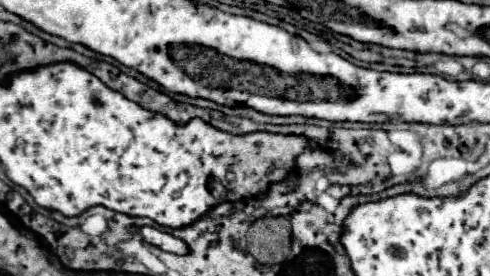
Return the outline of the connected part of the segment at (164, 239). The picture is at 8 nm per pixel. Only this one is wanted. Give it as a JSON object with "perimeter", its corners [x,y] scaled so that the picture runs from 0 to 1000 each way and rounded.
{"perimeter":[[[294,815],[294,822],[282,822],[278,844],[282,844],[298,880],[306,880],[306,888],[331,895],[331,902],[339,902],[339,909],[359,909],[363,924],[367,924],[367,917],[371,917],[371,924],[384,917],[384,895],[380,895],[376,873],[367,873],[363,859],[355,859],[355,851],[347,851],[347,844],[335,844],[335,837],[318,830],[318,822]]]}

